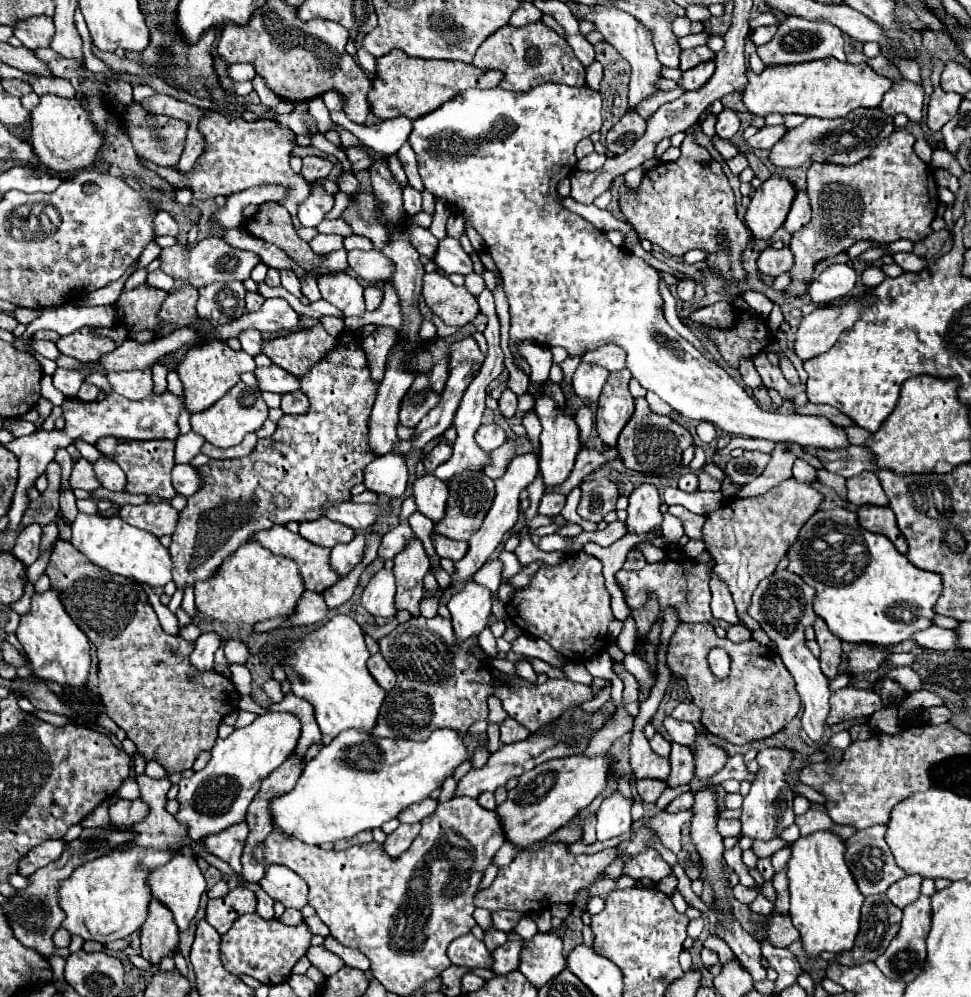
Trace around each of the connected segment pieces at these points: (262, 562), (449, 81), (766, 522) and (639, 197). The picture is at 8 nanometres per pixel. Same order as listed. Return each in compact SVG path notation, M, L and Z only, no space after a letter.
M244 543L222 563L218 575L212 581L198 581L194 585L196 607L200 613L224 623L240 625L256 625L266 619L290 617L296 611L304 591L306 587L296 563L288 557L274 555L258 543Z
M394 49L388 55L378 59L376 79L372 83L372 91L368 95L372 111L380 119L392 119L398 115L406 115L412 121L428 115L442 107L442 103L454 99L460 91L470 87L476 89L494 89L500 85L502 73L494 69L478 69L470 63L460 61L432 61L432 59L416 59L406 55L402 49Z
M794 477L788 481L772 487L764 495L746 497L746 499L730 499L720 509L706 515L704 523L704 541L706 549L712 553L716 565L714 573L730 587L736 611L742 623L750 631L760 631L760 623L752 619L746 611L750 607L750 599L754 589L762 579L772 575L782 557L792 543L796 543L800 529L804 527L806 519L810 519L822 505L824 495L818 493L810 483L802 483Z
M690 133L682 143L682 155L674 163L660 163L646 171L636 195L628 195L626 187L620 187L620 209L642 239L680 257L690 249L702 249L708 269L724 277L726 285L746 281L742 253L752 241L752 233L736 215L734 193L720 163L694 143Z

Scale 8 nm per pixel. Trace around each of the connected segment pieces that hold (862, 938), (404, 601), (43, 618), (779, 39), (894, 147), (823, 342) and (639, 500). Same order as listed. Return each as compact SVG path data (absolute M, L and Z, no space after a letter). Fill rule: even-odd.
M884 893L866 897L862 905L858 939L850 951L844 951L836 959L836 963L860 965L860 963L876 961L898 933L900 921L902 921L902 909L890 903L890 899Z
M412 537L404 551L394 557L394 577L396 577L396 607L408 609L414 617L420 611L422 599L422 579L430 571L430 559L424 553L422 541Z
M52 589L32 597L32 611L20 617L16 637L28 655L32 673L38 679L54 681L62 687L86 687L90 671L90 641L64 611L58 595Z
M788 17L778 25L774 39L762 47L758 47L758 57L764 61L766 67L770 65L788 65L788 63L806 63L824 57L836 57L838 61L846 61L844 55L844 39L842 31L830 23L814 23L802 17Z
M902 129L882 139L872 155L856 165L810 165L806 183L812 203L812 219L802 231L794 233L790 241L790 249L796 257L796 263L790 269L792 285L786 289L790 295L802 295L806 291L804 283L812 279L812 269L818 261L846 251L860 239L872 239L878 243L910 239L912 243L918 243L932 233L930 223L940 205L938 185L932 169L916 157L912 145L914 135ZM848 213L860 213L850 227Z
M868 287L858 299L850 299L846 305L840 307L818 307L812 313L804 315L796 341L794 341L794 353L806 361L810 357L816 357L820 353L826 353L840 333L844 329L850 329L862 315L862 309L874 305L874 293L872 287Z
M642 483L630 493L630 507L628 507L628 531L630 533L646 533L656 529L662 523L660 515L660 493L656 485Z

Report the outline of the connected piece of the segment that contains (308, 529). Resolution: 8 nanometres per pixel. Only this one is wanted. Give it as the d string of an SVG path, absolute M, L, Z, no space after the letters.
M316 519L316 521L306 521L300 525L300 535L304 539L308 539L314 545L320 547L334 547L338 543L350 543L354 539L354 529L342 525L342 523L334 523L330 519Z

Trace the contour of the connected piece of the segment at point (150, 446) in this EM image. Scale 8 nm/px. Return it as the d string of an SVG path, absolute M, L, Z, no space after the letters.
M104 437L96 443L96 449L104 455L110 455L126 473L126 491L128 493L146 493L160 499L172 499L176 497L176 491L172 487L172 469L174 469L174 447L176 441L146 441L146 443L134 443L134 441L122 441L114 437Z

